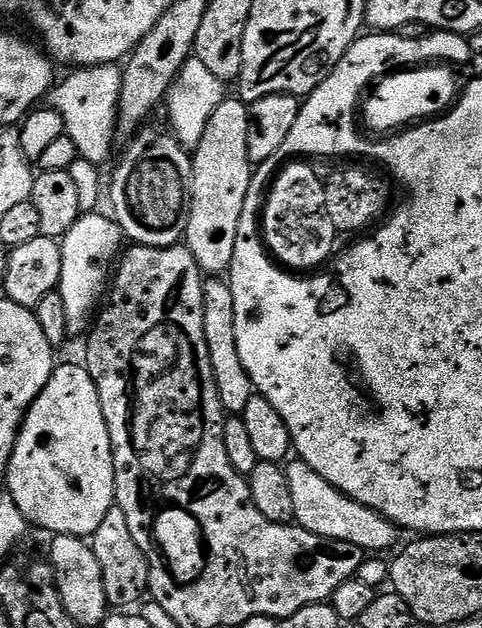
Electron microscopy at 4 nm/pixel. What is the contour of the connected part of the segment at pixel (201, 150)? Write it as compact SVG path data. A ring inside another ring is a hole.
M225 96L224 101L218 103L214 115L210 115L210 123L206 123L206 131L191 154L192 192L183 240L204 275L224 275L232 268L238 219L242 219L242 207L254 175L250 151L246 151L247 130L248 105L239 96Z

